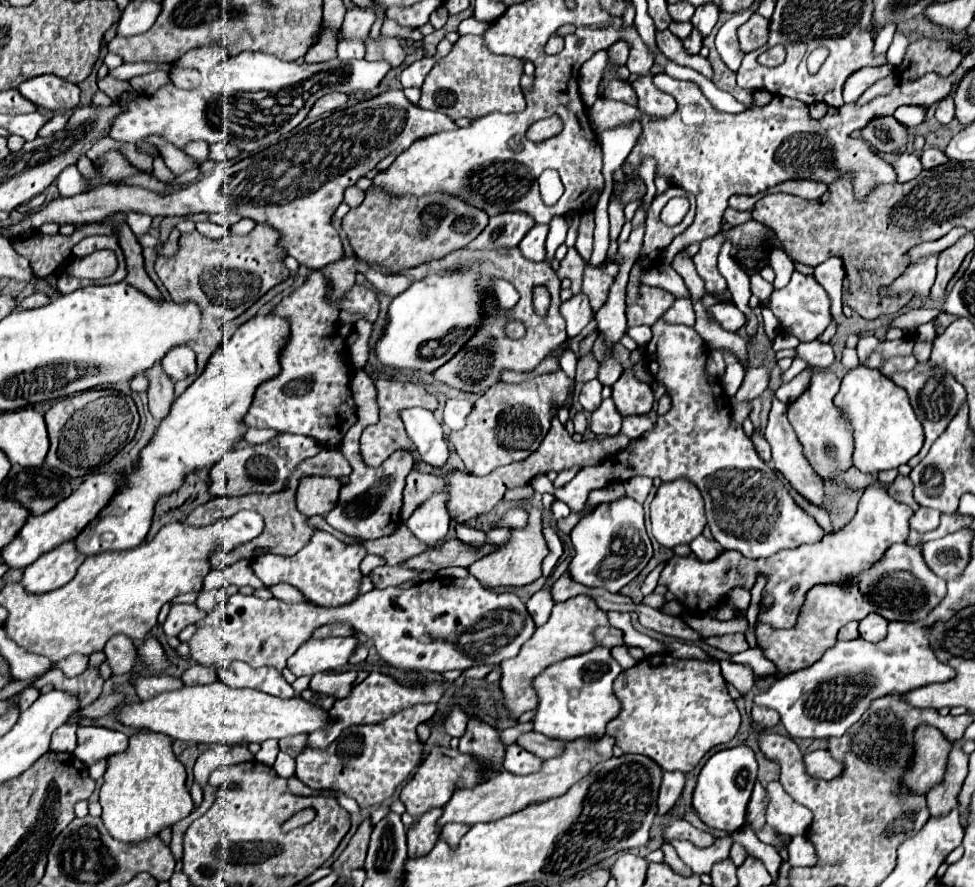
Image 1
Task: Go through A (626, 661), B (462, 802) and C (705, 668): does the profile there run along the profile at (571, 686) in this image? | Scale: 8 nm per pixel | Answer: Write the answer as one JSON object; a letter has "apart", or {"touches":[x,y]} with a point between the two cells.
{"A":{"touches":[616,660]},"B":{"touches":[585,741]},"C":{"touches":[617,699]}}

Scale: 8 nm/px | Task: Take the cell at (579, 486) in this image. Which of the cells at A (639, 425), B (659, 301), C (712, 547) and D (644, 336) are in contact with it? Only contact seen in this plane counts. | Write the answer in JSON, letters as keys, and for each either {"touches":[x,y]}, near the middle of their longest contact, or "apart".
{"A":{"touches":[642,435]},"B":{"touches":[655,320]},"C":{"touches":[719,543]},"D":{"touches":[651,337]}}

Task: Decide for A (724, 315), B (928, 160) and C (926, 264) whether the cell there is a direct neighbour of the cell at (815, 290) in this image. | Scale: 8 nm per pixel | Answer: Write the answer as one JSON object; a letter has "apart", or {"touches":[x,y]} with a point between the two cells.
{"A":"apart","B":"apart","C":"apart"}

